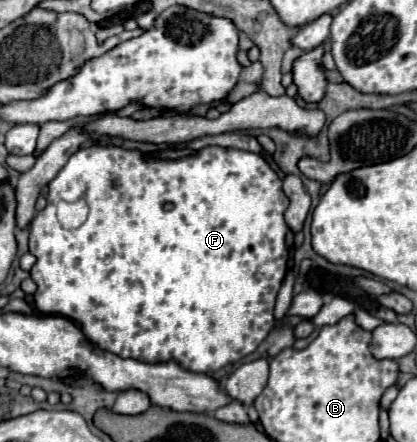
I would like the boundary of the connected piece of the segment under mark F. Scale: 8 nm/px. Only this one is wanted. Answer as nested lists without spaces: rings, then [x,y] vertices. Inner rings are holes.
[[[118,144],[108,146],[84,146],[70,160],[64,168],[56,174],[56,178],[48,184],[48,206],[36,214],[30,224],[30,252],[38,258],[34,268],[30,270],[32,280],[38,284],[34,294],[36,308],[44,314],[58,314],[66,316],[76,322],[90,342],[98,344],[102,350],[118,354],[120,358],[134,358],[148,364],[158,362],[178,362],[184,370],[190,372],[214,372],[226,364],[236,364],[248,358],[270,334],[274,328],[274,302],[282,280],[286,276],[286,234],[288,226],[284,222],[284,212],[288,206],[288,198],[282,192],[282,180],[270,168],[270,164],[254,152],[236,150],[236,148],[222,148],[222,146],[206,146],[196,150],[184,158],[156,158],[144,154],[140,150],[126,150]],[[84,198],[88,204],[88,218],[78,230],[64,230],[56,220],[56,204],[58,200],[78,200]],[[162,204],[172,204],[172,210],[164,210]]]

